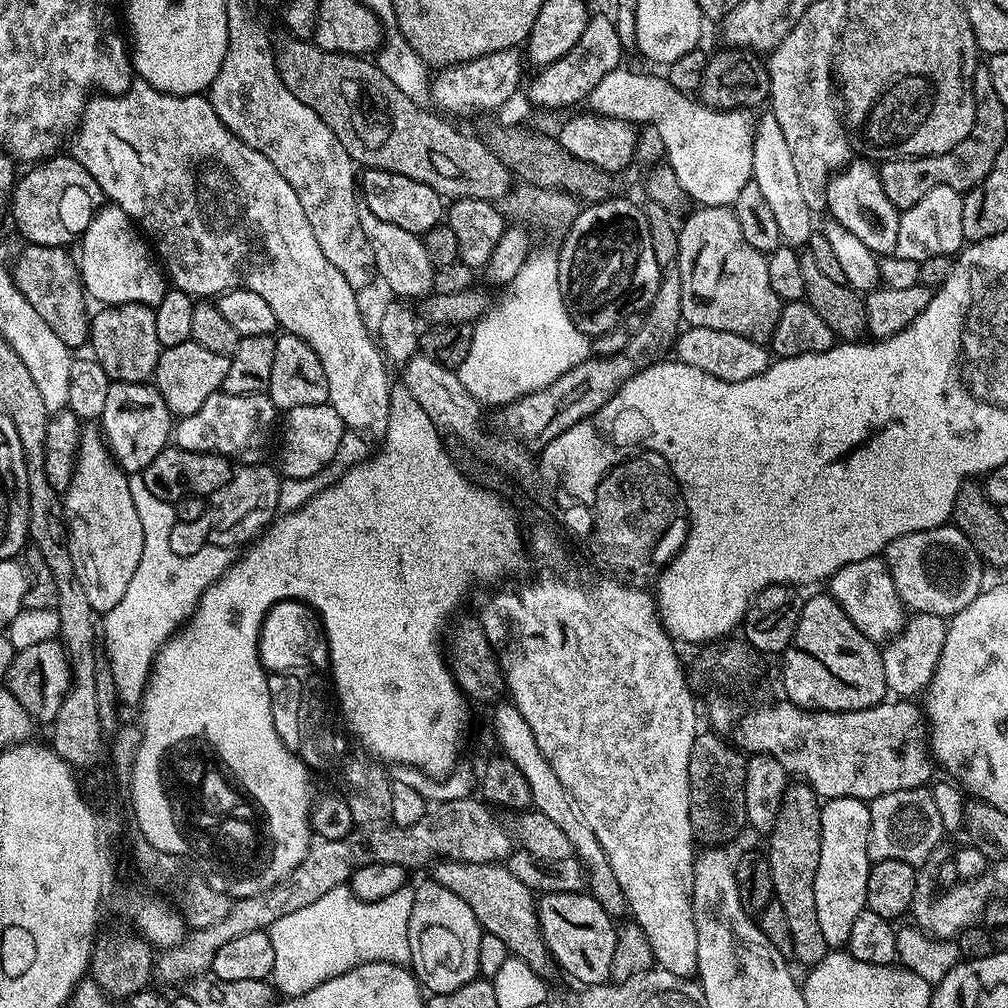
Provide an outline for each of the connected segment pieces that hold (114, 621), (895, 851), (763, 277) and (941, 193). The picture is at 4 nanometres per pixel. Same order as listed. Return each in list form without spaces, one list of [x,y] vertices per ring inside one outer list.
[[[129,475],[128,482],[130,496],[142,522],[142,556],[125,594],[113,609],[103,613],[102,620],[104,642],[110,656],[108,664],[112,667],[112,680],[120,691],[120,700],[124,704],[139,705],[144,699],[144,689],[148,686],[156,653],[177,631],[182,622],[180,618],[199,604],[201,594],[232,567],[234,556],[229,549],[213,543],[193,556],[174,554],[168,541],[169,501],[154,498],[154,494],[146,490],[143,475]]]
[[[924,788],[898,790],[894,794],[882,794],[870,807],[870,838],[868,858],[878,860],[901,860],[913,866],[920,866],[932,855],[934,846],[945,839],[946,831],[942,817],[931,791]]]
[[[700,206],[695,210],[683,217],[684,225],[680,224],[678,228],[678,267],[682,282],[681,321],[690,328],[706,326],[710,330],[726,330],[730,334],[750,338],[756,344],[767,345],[774,334],[774,326],[782,307],[778,294],[774,294],[774,286],[770,286],[767,255],[754,250],[754,246],[742,238],[742,226],[738,226],[738,218],[731,207]]]
[[[938,186],[930,190],[914,206],[903,209],[898,222],[898,242],[895,255],[915,260],[924,261],[935,256],[955,257],[965,247],[966,241],[962,230],[962,206],[964,197],[955,192],[950,186]]]

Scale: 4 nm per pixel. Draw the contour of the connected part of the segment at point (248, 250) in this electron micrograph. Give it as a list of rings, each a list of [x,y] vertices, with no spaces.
[[[139,78],[133,79],[131,88],[123,96],[93,95],[85,103],[84,111],[79,113],[79,124],[80,129],[76,132],[76,141],[73,142],[72,149],[70,149],[72,159],[77,160],[92,175],[95,187],[97,189],[100,187],[112,199],[109,201],[115,207],[122,209],[143,229],[147,239],[154,245],[155,255],[159,257],[162,264],[162,259],[164,259],[163,267],[166,269],[167,279],[171,283],[173,280],[176,283],[173,285],[179,291],[193,298],[215,298],[222,292],[229,292],[231,288],[245,288],[266,298],[266,302],[270,302],[270,310],[274,310],[277,325],[285,333],[302,338],[312,347],[314,354],[318,354],[322,362],[322,370],[326,370],[328,403],[334,410],[338,410],[338,416],[342,418],[345,429],[361,432],[368,438],[383,437],[390,418],[390,406],[392,405],[390,394],[394,387],[393,381],[388,381],[389,365],[386,363],[386,357],[381,351],[380,344],[372,336],[372,340],[368,337],[368,328],[364,325],[364,316],[360,313],[359,302],[356,301],[357,289],[352,288],[350,282],[346,282],[342,270],[338,270],[338,266],[334,266],[334,262],[330,262],[326,254],[322,254],[322,246],[318,244],[318,238],[314,238],[314,230],[310,230],[310,221],[306,218],[306,210],[302,210],[302,202],[298,202],[298,194],[294,194],[294,186],[290,186],[290,182],[286,182],[286,178],[278,174],[274,162],[270,162],[266,154],[246,146],[246,142],[238,139],[220,121],[218,114],[214,114],[214,106],[207,95],[171,96],[168,92],[159,92],[147,81]]]

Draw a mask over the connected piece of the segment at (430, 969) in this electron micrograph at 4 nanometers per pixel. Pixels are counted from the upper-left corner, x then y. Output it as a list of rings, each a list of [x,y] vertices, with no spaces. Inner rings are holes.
[[[434,878],[415,885],[413,892],[415,900],[407,924],[413,973],[431,995],[452,993],[479,975],[478,956],[483,928],[470,906]]]

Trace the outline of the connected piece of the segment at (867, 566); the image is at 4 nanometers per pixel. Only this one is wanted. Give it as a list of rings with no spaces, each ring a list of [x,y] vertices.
[[[879,555],[862,558],[842,566],[830,577],[831,596],[846,610],[846,614],[866,638],[877,642],[887,642],[893,636],[900,635],[906,623],[906,605],[900,600],[900,594],[894,586],[894,578],[888,569],[887,559]]]

